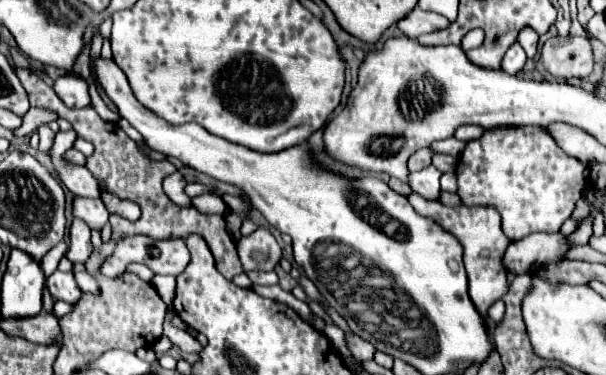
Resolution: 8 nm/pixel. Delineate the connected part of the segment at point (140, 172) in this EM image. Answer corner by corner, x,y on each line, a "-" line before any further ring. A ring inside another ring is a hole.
16,68
16,74
24,86
24,90
30,96
30,104
32,106
46,106
58,112
60,118
66,118
68,122
72,122
74,130
78,132
78,136
84,140
90,140
94,144
94,154
88,158
86,168
100,180
106,182
106,186
118,194
120,198
128,198
134,200
140,208
142,208
142,216
136,222
128,222
122,218
110,218
112,224
112,238
110,242
104,242
102,248
94,248
94,252
90,254
90,260
86,260
86,270
90,276
94,276
96,280
102,280
106,276
100,274
100,268
104,264
104,260
108,256
112,256
118,240
122,240
124,236
150,236
150,238
158,238
158,240
170,240
170,238
186,238
190,234
200,234
206,244
210,246
214,260
216,260
216,268
218,272
226,278
232,280
236,274
242,274
242,264
238,252
236,252
236,244
232,242
228,232
226,232
226,222
222,214
200,214
196,208
182,208
178,204
174,204
162,190
162,178
172,174
176,168
166,162
166,160
150,160
146,154
140,152
140,148
128,138
128,134
114,122
104,122
92,108
84,108
84,110
70,110
62,104
62,100
56,96
56,92
44,84
42,78
38,78
34,72
24,70
24,68

